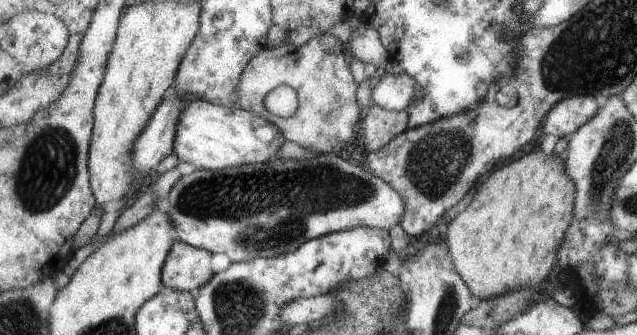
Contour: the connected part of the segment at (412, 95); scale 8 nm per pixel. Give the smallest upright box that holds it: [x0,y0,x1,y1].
[372,71,418,111]

